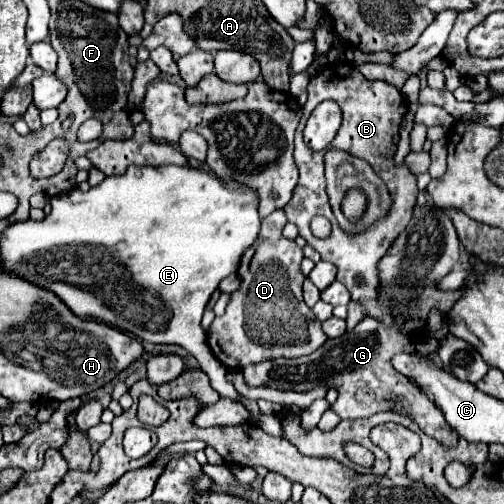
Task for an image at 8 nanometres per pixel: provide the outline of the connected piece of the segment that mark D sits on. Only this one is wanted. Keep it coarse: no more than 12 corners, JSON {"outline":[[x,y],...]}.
{"outline":[[262,221],[240,289],[208,329],[230,369],[328,339],[302,299],[304,255]]}

